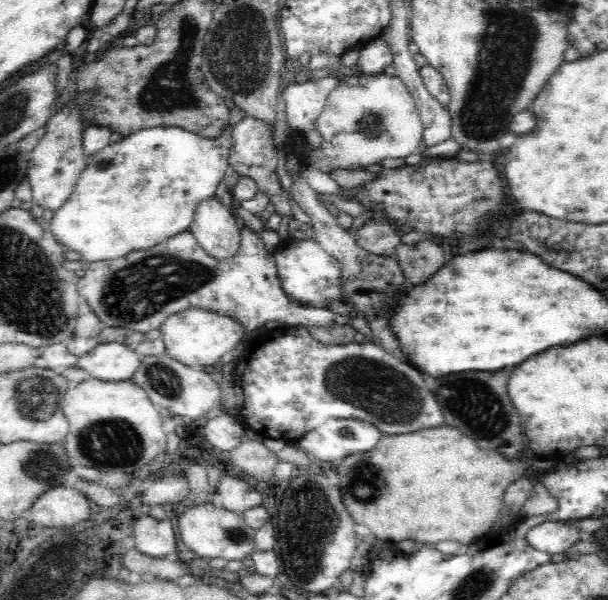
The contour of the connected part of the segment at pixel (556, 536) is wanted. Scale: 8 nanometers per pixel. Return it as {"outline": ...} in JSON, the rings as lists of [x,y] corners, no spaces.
{"outline":[[[548,521],[533,526],[526,533],[526,543],[539,552],[547,552],[551,557],[559,556],[584,538],[577,527],[562,522]]]}

